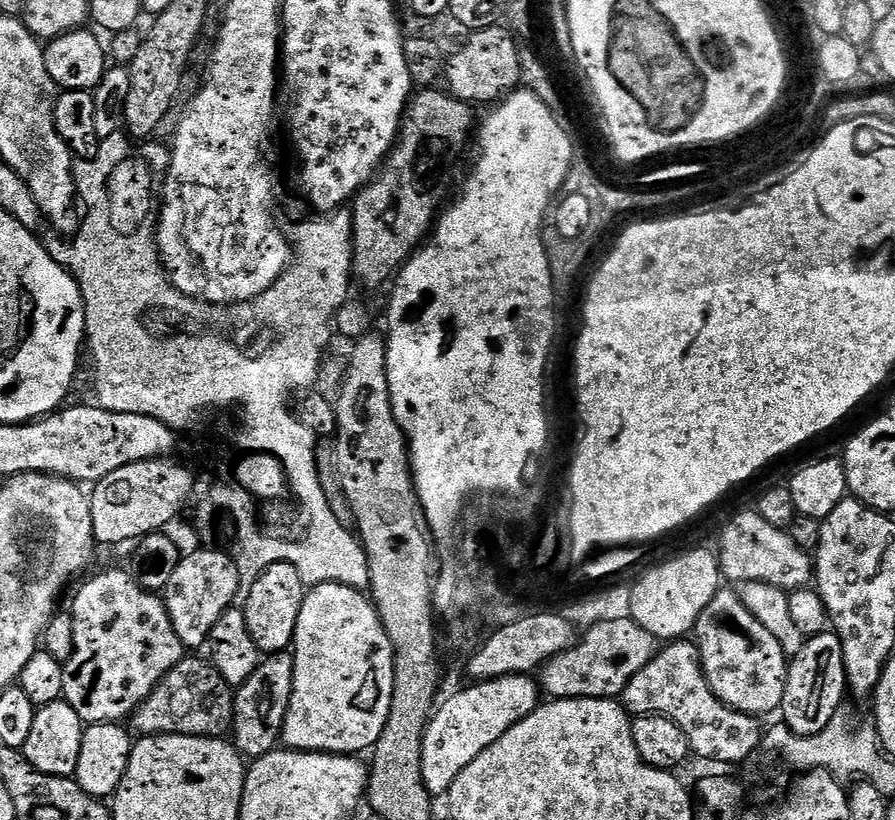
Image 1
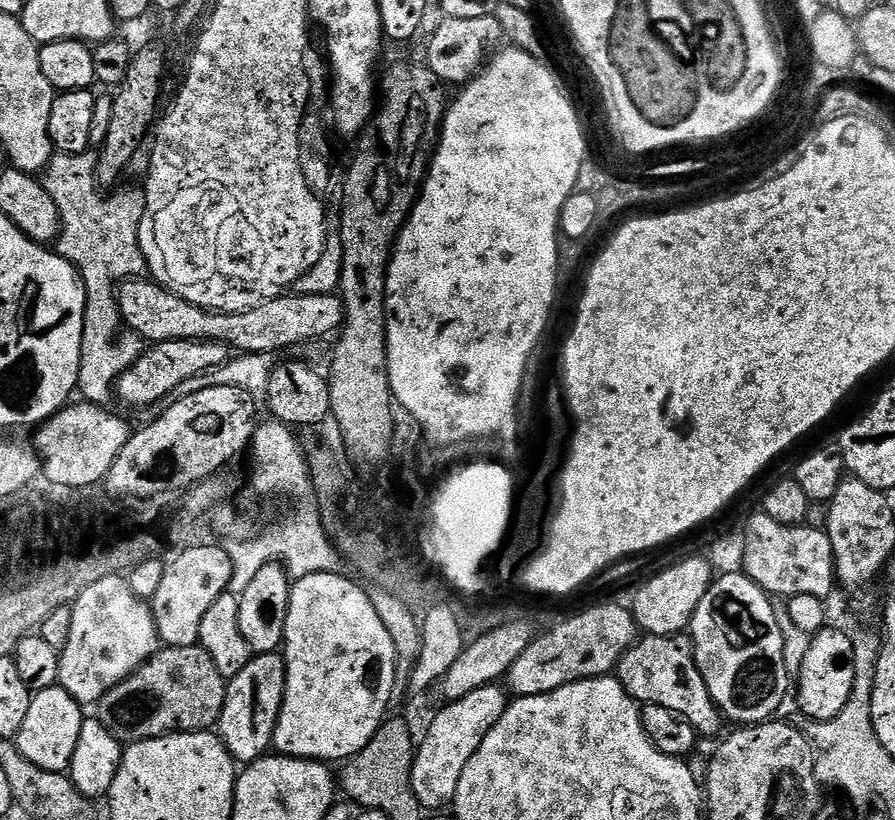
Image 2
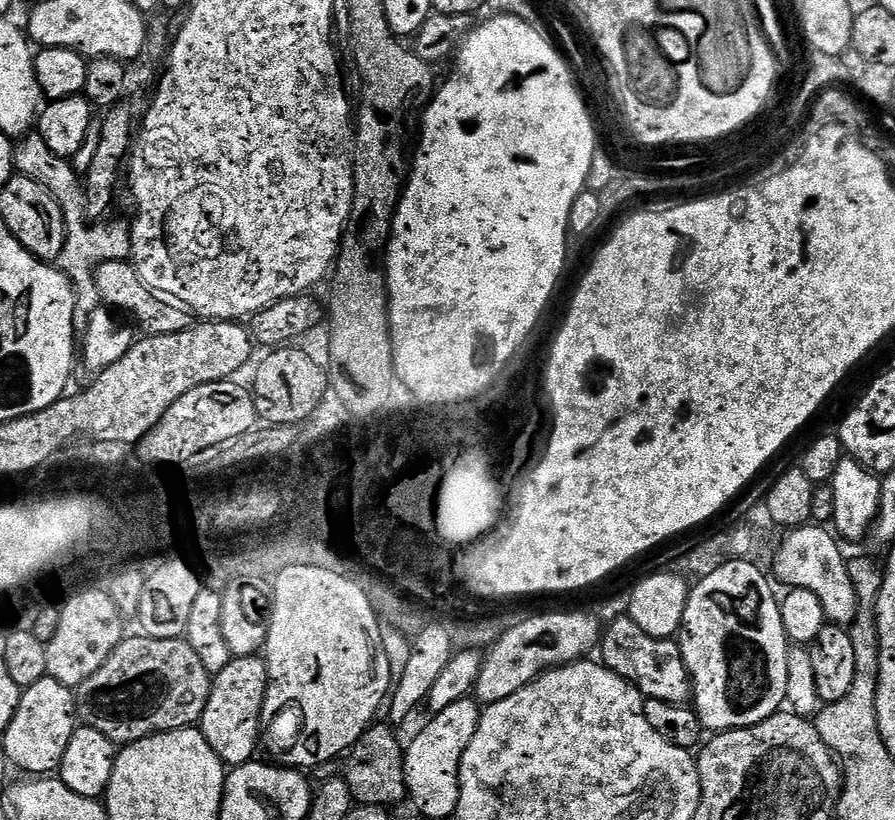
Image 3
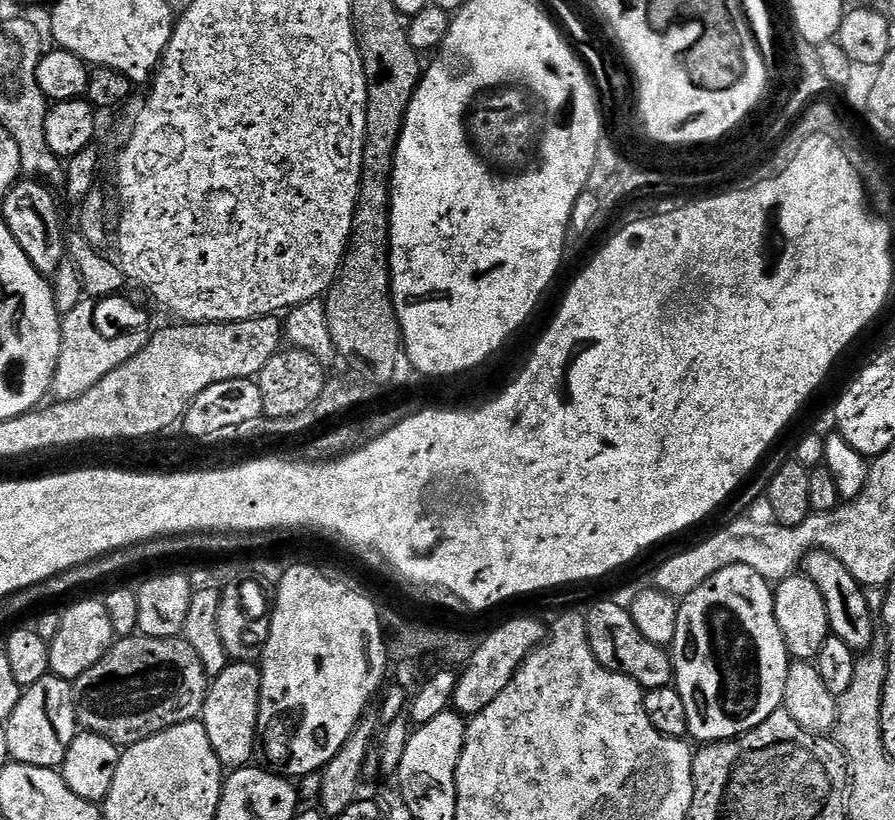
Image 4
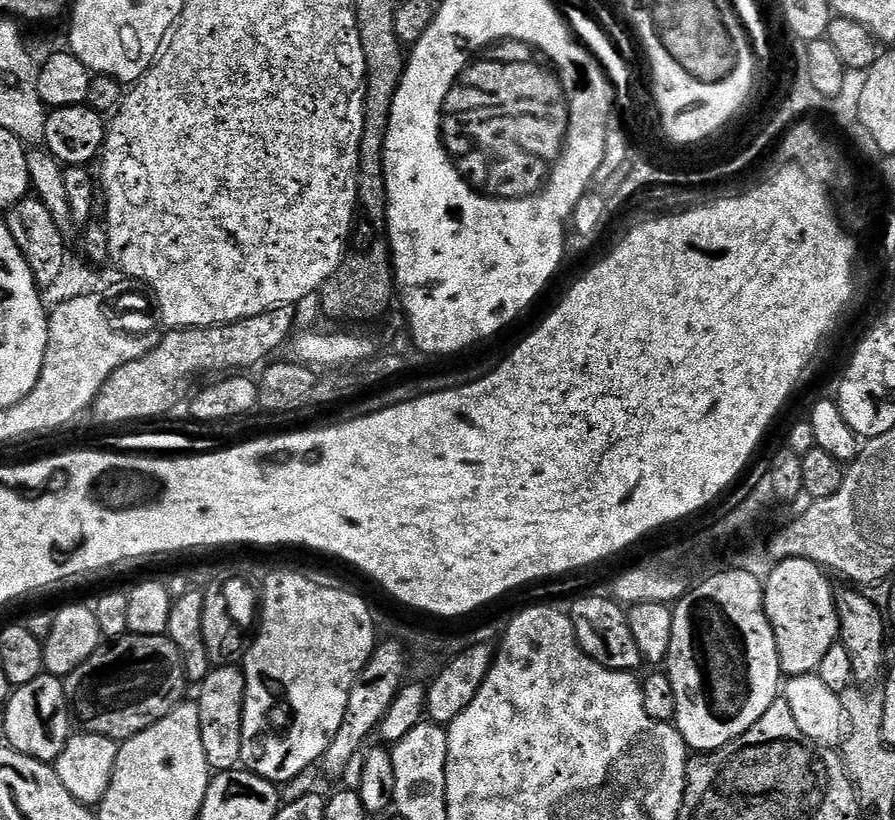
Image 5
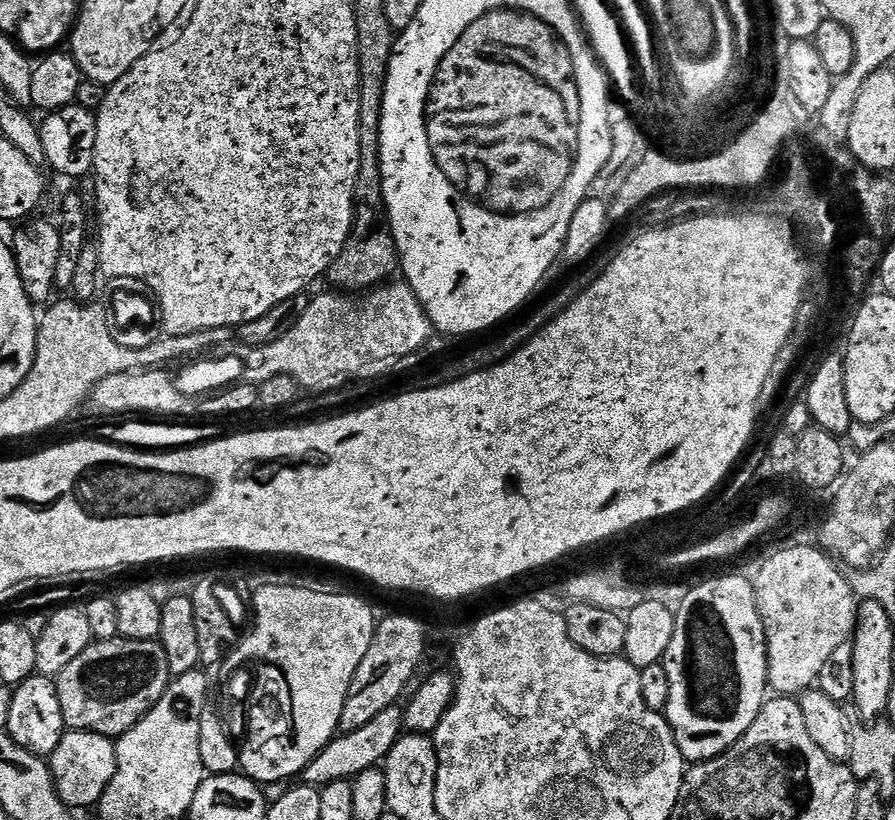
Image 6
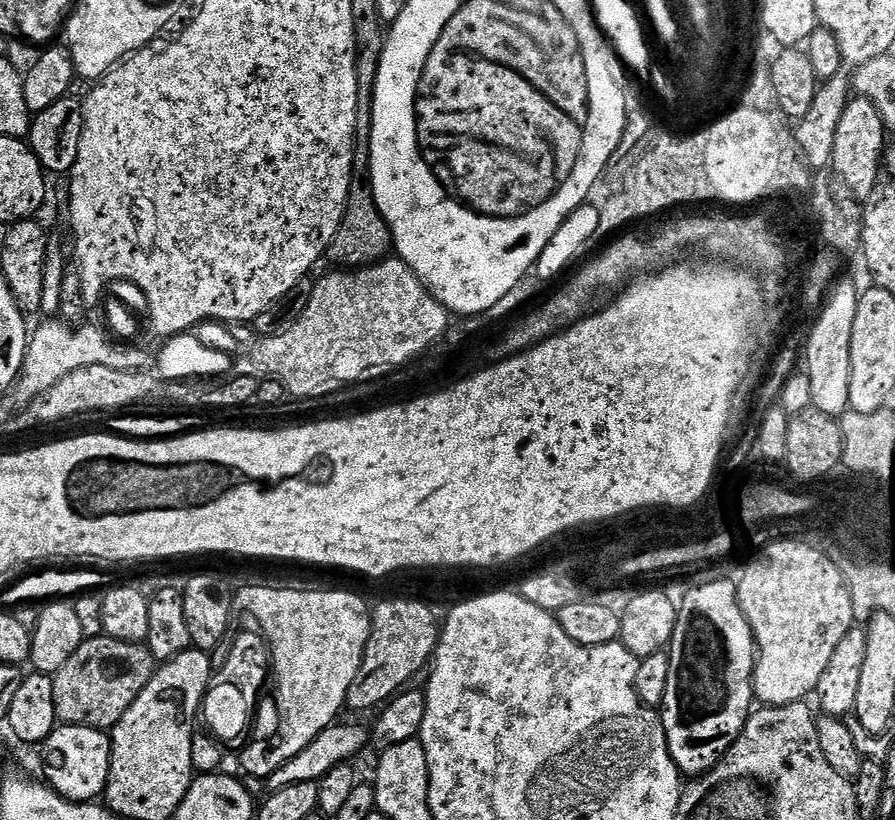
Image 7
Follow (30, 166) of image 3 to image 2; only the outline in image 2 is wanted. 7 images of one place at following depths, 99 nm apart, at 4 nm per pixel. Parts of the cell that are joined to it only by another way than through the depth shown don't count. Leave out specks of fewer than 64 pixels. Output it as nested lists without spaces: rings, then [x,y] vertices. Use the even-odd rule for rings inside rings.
[[[92,150],[77,153],[63,153],[53,155],[48,163],[46,175],[42,183],[44,189],[54,198],[54,202],[60,211],[60,238],[58,251],[64,259],[69,260],[80,274],[86,290],[86,310],[84,311],[84,329],[82,330],[82,354],[80,355],[80,383],[78,392],[87,403],[107,405],[108,399],[113,399],[114,385],[120,379],[120,375],[131,368],[132,364],[140,356],[142,341],[135,334],[116,337],[122,329],[120,319],[120,307],[116,305],[114,295],[115,282],[123,282],[129,278],[136,278],[145,271],[144,251],[140,249],[140,222],[145,214],[145,196],[143,189],[123,188],[109,194],[101,194],[96,182],[98,154]]]

